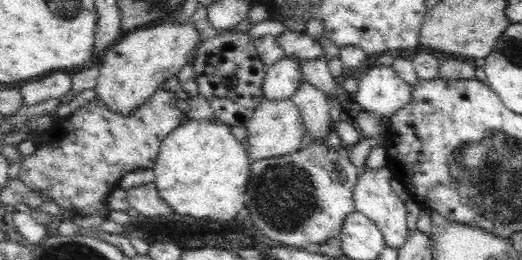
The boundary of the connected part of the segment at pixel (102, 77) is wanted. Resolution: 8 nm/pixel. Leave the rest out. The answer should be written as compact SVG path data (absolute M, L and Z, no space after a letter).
M157 25L153 29L139 29L128 32L121 43L107 50L99 67L99 77L94 87L97 101L104 104L117 116L131 116L155 92L163 88L173 76L177 76L187 61L191 61L191 51L198 47L197 35L191 25Z

